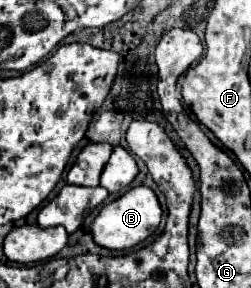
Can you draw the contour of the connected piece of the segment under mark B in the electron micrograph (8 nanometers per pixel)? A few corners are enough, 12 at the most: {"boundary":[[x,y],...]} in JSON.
{"boundary":[[132,187],[92,223],[100,247],[124,251],[162,221],[150,187]]}

